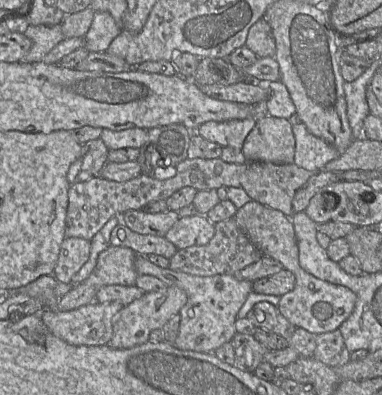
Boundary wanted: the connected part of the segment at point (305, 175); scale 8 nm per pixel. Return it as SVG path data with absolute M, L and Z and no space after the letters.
M246 162L241 187L255 200L288 217L294 214L292 201L296 191L315 173L295 163Z

